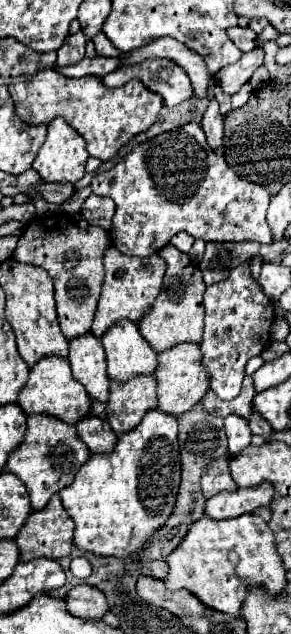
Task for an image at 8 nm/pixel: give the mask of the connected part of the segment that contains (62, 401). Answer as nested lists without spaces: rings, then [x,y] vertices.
[[[48,357],[48,359],[40,359],[30,369],[30,377],[26,381],[26,387],[20,391],[18,405],[22,407],[22,411],[26,415],[50,415],[50,417],[56,417],[56,419],[60,419],[64,423],[74,425],[82,417],[90,415],[92,399],[88,397],[86,389],[72,377],[70,365],[68,365],[66,359]]]

